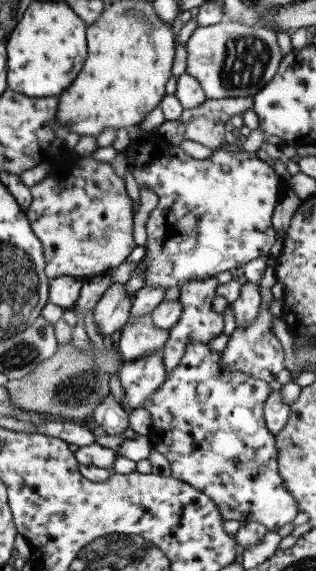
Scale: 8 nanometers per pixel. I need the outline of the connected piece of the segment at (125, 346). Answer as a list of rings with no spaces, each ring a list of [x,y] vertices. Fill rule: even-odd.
[[[148,313],[144,317],[134,317],[132,323],[126,323],[114,341],[122,355],[122,362],[136,361],[148,357],[150,353],[161,353],[168,336],[170,329],[158,329]]]

